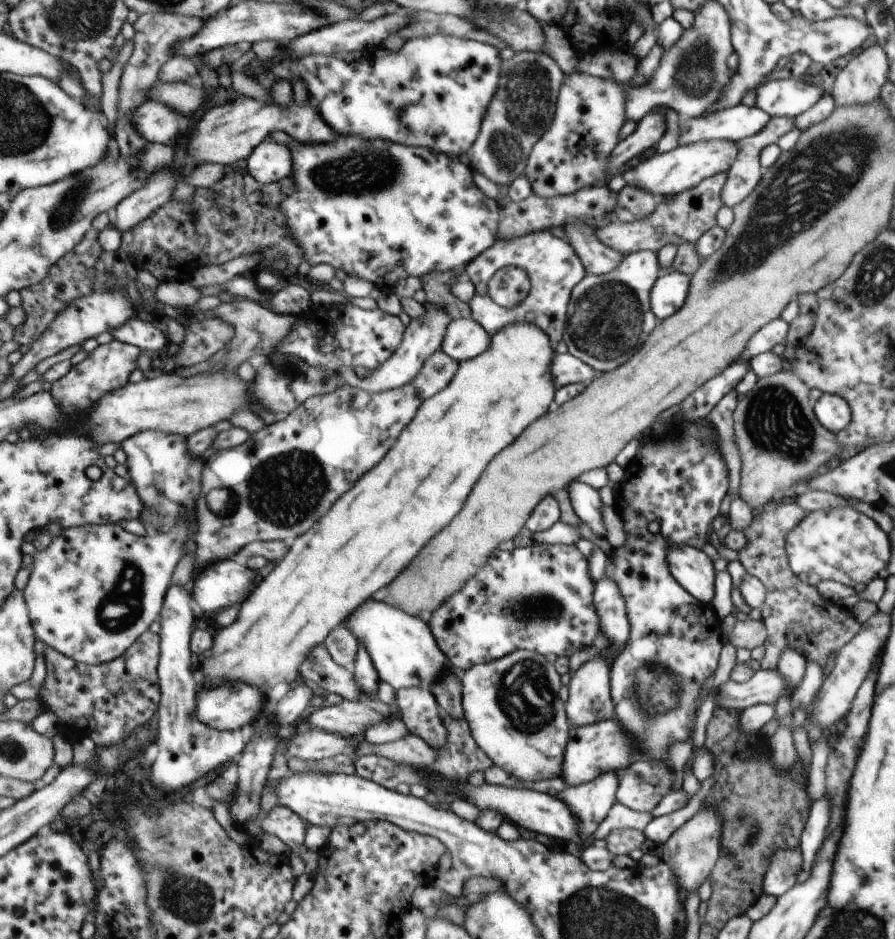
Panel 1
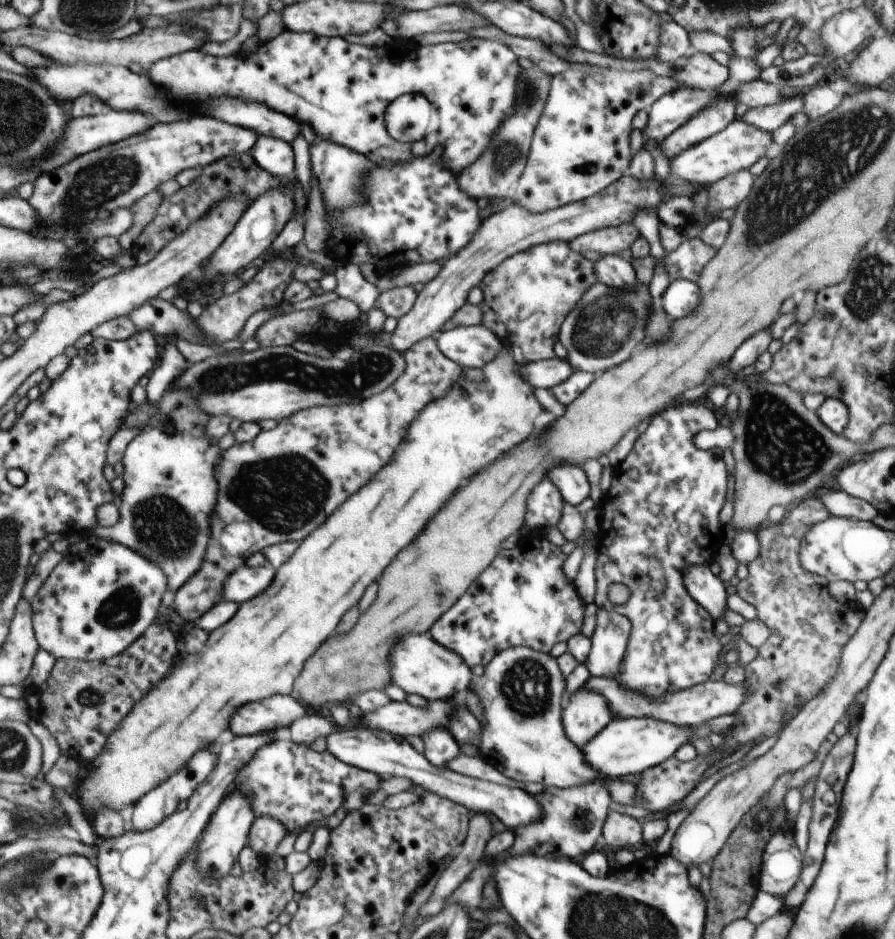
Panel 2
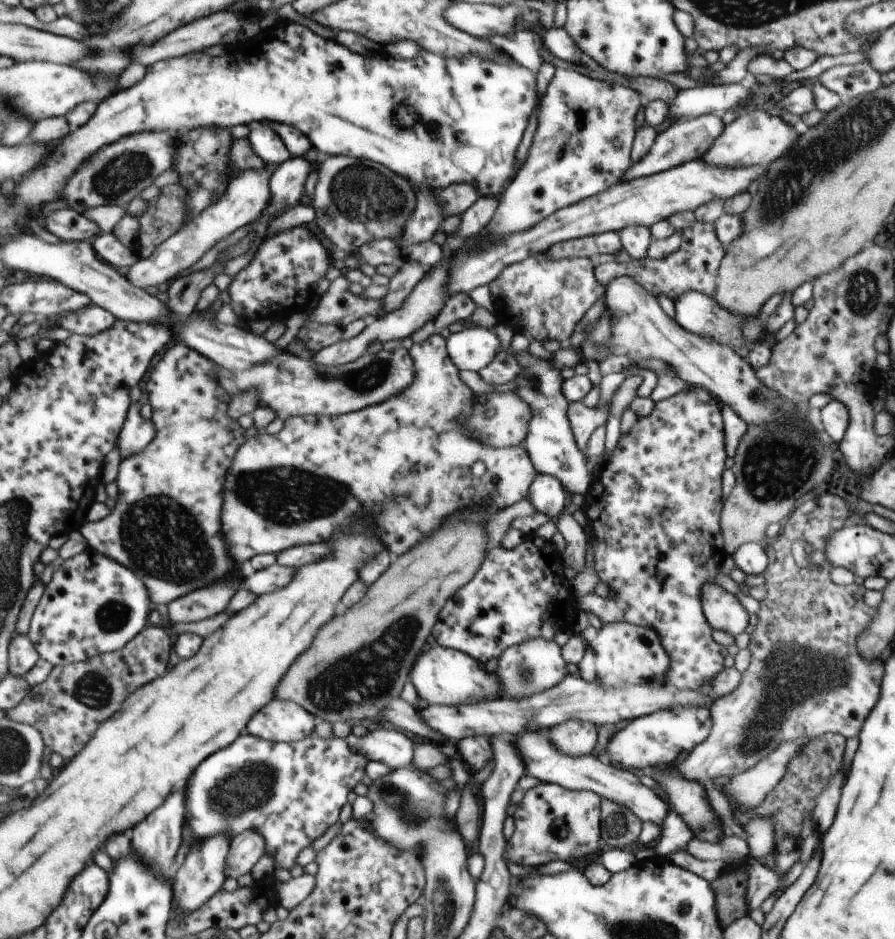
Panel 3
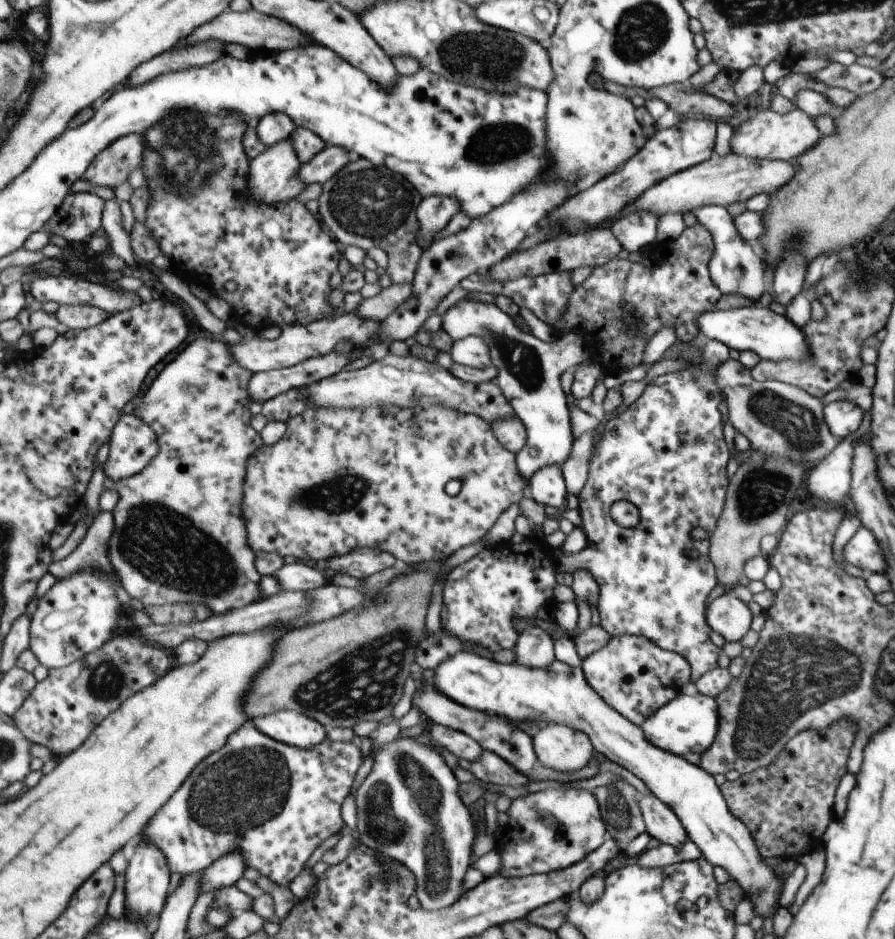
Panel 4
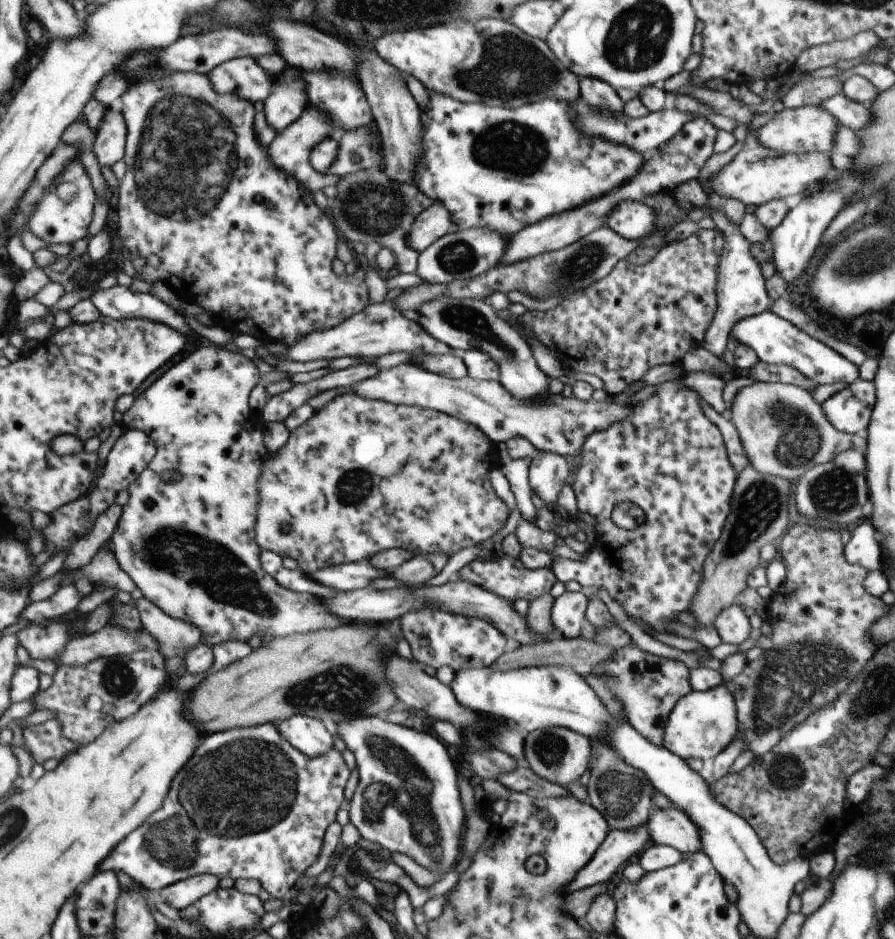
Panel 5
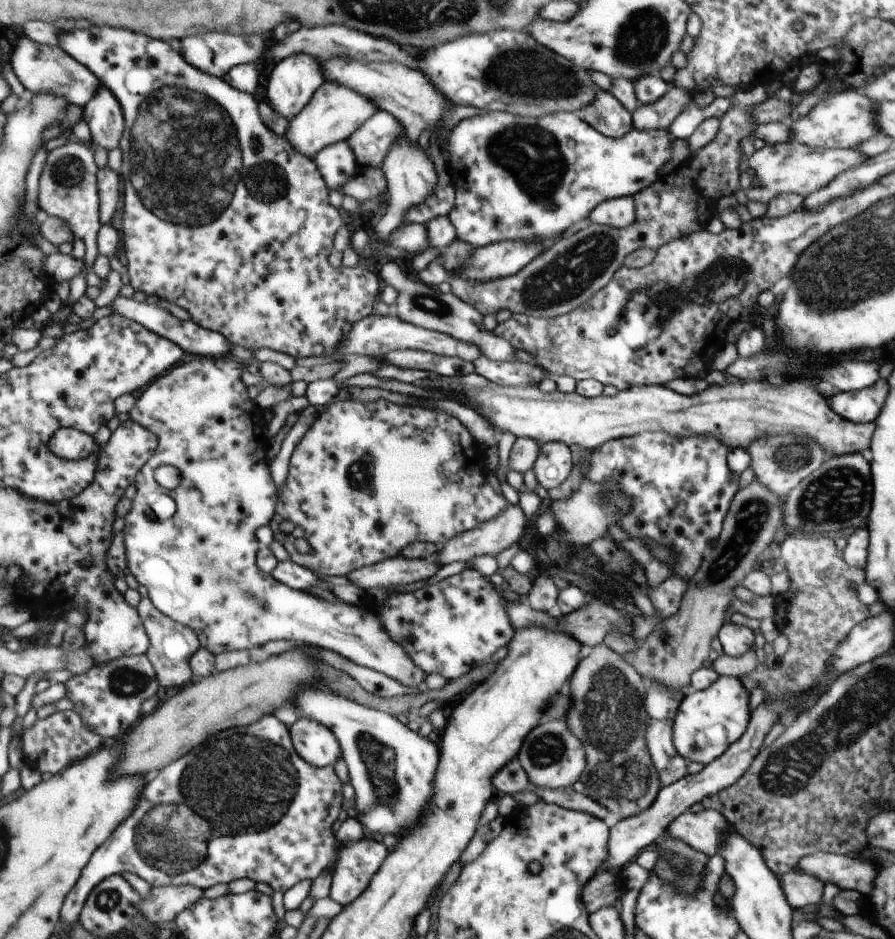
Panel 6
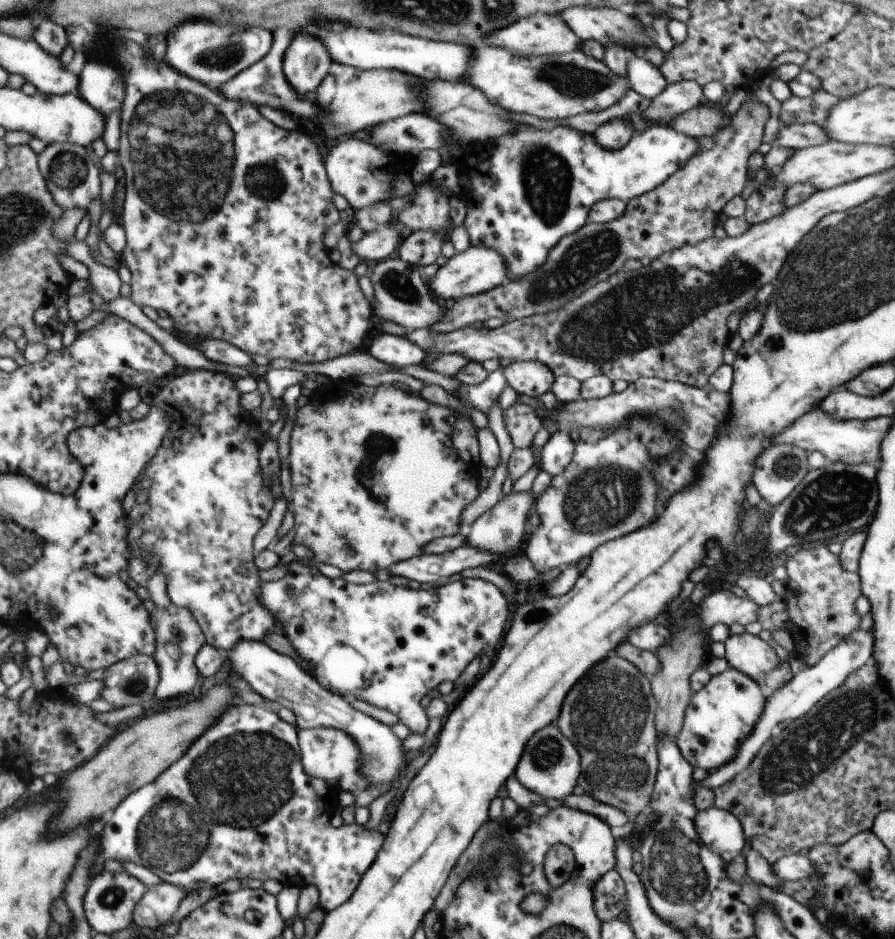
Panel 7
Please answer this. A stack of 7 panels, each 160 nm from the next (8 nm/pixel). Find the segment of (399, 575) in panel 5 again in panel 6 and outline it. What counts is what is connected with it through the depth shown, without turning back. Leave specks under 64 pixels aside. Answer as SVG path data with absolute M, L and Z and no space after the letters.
M509 504L499 514L493 518L479 523L475 528L466 530L463 534L456 534L451 537L444 545L440 545L435 555L437 555L440 567L450 562L468 562L475 556L497 556L503 548L518 544L526 527L526 518L518 505Z

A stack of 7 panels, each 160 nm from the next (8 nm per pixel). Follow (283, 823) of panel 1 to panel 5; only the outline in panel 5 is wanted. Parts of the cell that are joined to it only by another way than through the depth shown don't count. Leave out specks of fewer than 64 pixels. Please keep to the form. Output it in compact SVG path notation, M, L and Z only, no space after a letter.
M197 875L176 882L160 890L158 898L176 910L190 907L219 886L219 877L215 875Z

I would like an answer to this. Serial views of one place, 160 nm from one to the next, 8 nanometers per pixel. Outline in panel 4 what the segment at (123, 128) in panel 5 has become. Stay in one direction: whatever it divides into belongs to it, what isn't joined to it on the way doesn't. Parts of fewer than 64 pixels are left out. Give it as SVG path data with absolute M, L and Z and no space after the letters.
M141 134L123 136L98 155L98 159L91 164L82 178L113 191L120 184L127 182L133 170L139 168L143 171L145 164L143 150L145 150L145 140Z

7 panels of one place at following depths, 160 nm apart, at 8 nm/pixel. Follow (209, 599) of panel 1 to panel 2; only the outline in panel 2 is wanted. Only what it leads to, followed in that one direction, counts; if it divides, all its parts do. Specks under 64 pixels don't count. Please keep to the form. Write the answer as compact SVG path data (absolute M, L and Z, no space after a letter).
M271 566L263 568L241 568L231 576L231 580L225 586L225 598L235 600L239 604L247 602L247 598L255 598L261 592L265 592L275 580L275 570Z

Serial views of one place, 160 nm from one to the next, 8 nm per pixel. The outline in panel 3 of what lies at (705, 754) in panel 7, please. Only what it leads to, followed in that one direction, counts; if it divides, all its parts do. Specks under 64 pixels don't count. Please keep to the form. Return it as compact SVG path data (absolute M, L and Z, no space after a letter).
M675 706L669 710L658 710L634 718L625 728L612 734L602 759L609 764L621 764L627 770L637 768L642 771L659 763L673 763L679 752L691 752L698 744L709 738L712 726L713 717L707 707Z

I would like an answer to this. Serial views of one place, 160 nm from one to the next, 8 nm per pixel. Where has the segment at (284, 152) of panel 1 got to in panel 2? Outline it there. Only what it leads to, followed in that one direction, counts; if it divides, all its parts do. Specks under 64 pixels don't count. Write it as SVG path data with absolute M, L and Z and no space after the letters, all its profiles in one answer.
M261 136L253 148L253 156L259 166L273 176L296 177L296 156L293 146L285 140Z

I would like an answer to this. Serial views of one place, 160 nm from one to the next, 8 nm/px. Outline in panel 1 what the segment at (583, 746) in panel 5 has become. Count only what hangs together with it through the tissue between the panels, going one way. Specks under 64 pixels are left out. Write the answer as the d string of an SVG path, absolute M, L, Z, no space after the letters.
M591 657L572 672L570 681L565 687L566 713L570 726L587 726L599 721L613 719L614 703L609 700L610 668L603 658Z

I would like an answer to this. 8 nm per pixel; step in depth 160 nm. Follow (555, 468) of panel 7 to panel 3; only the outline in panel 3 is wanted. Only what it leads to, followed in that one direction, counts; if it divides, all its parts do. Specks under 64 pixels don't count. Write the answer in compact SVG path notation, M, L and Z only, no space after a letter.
M537 473L534 482L529 486L527 501L531 501L533 511L541 512L550 520L555 520L568 504L568 496L558 478Z

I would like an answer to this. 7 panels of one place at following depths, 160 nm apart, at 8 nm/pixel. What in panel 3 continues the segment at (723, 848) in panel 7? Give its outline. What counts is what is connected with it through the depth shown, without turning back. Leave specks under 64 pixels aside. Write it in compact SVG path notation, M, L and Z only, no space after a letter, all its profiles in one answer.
M542 729L525 734L521 738L515 738L515 746L519 748L523 756L526 775L538 778L543 783L553 783L572 791L596 792L603 799L612 800L630 809L640 821L649 821L661 828L662 820L668 815L666 802L660 796L655 795L653 790L639 783L638 778L631 771L616 769L604 759L594 758L591 755L567 756L551 742L546 730Z

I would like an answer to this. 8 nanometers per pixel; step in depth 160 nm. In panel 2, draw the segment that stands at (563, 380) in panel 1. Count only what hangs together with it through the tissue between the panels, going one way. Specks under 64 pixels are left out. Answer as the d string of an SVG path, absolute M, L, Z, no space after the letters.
M556 356L552 359L543 359L530 363L521 363L521 376L527 376L523 380L531 380L535 388L547 388L551 390L552 386L565 380L572 372L568 362L560 360Z

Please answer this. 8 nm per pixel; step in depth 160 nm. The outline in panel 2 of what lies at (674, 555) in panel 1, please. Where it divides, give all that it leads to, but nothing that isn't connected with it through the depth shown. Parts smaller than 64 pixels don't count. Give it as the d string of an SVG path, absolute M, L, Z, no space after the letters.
M687 565L682 576L686 591L715 620L725 610L725 590L719 579L706 565Z

